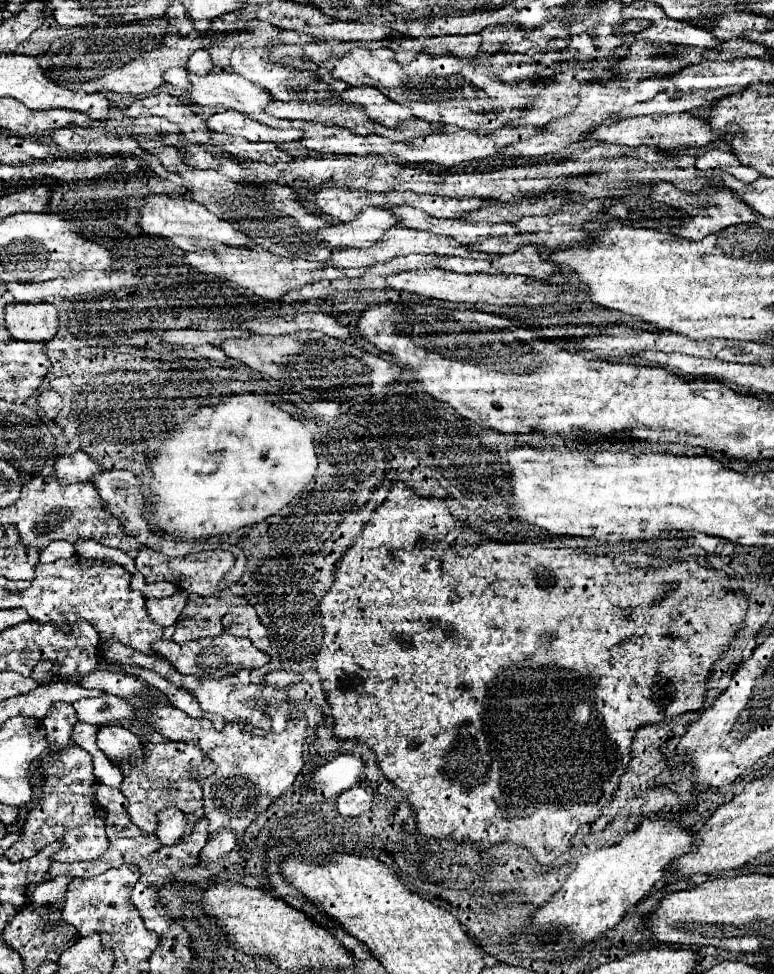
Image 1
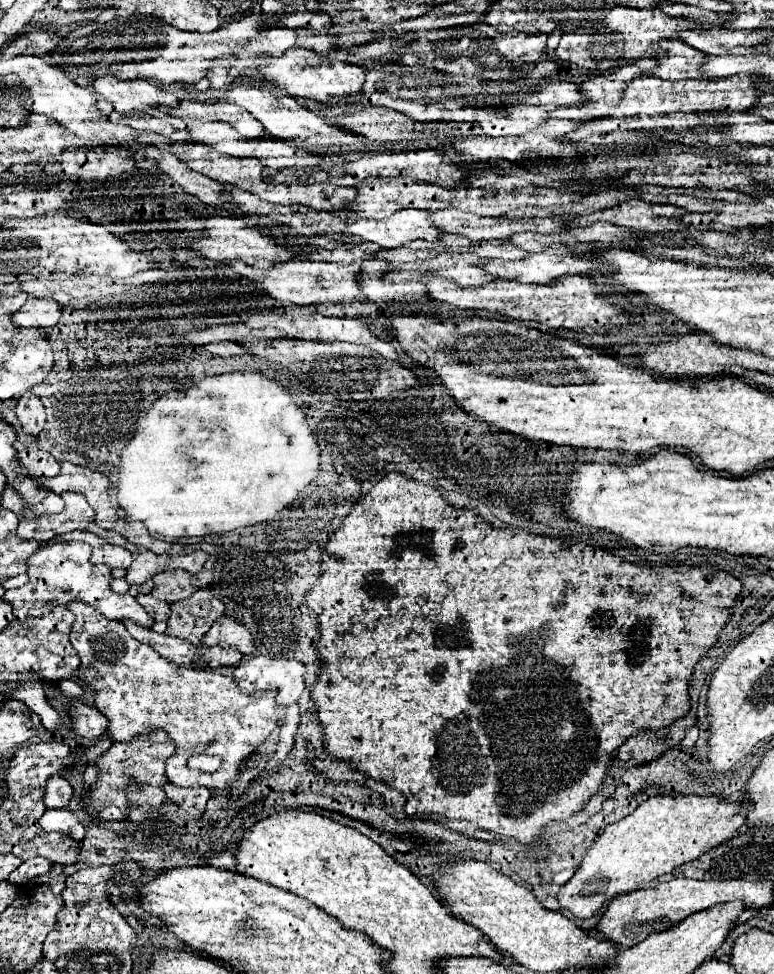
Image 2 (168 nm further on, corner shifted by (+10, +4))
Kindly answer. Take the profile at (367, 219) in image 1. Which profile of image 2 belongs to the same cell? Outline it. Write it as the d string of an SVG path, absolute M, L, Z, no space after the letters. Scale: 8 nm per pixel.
M399 210L383 220L357 220L347 224L345 236L361 236L363 240L375 242L381 248L397 248L411 240L437 240L441 234L435 228L425 210Z

